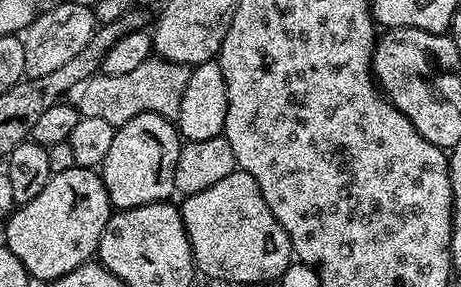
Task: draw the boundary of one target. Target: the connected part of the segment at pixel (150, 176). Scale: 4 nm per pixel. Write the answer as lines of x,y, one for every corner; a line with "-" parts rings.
156,112
132,116
132,120
117,127
108,147
108,156
104,156
100,167
111,207
119,211
167,201
175,193
176,160
180,156
182,143
177,125

